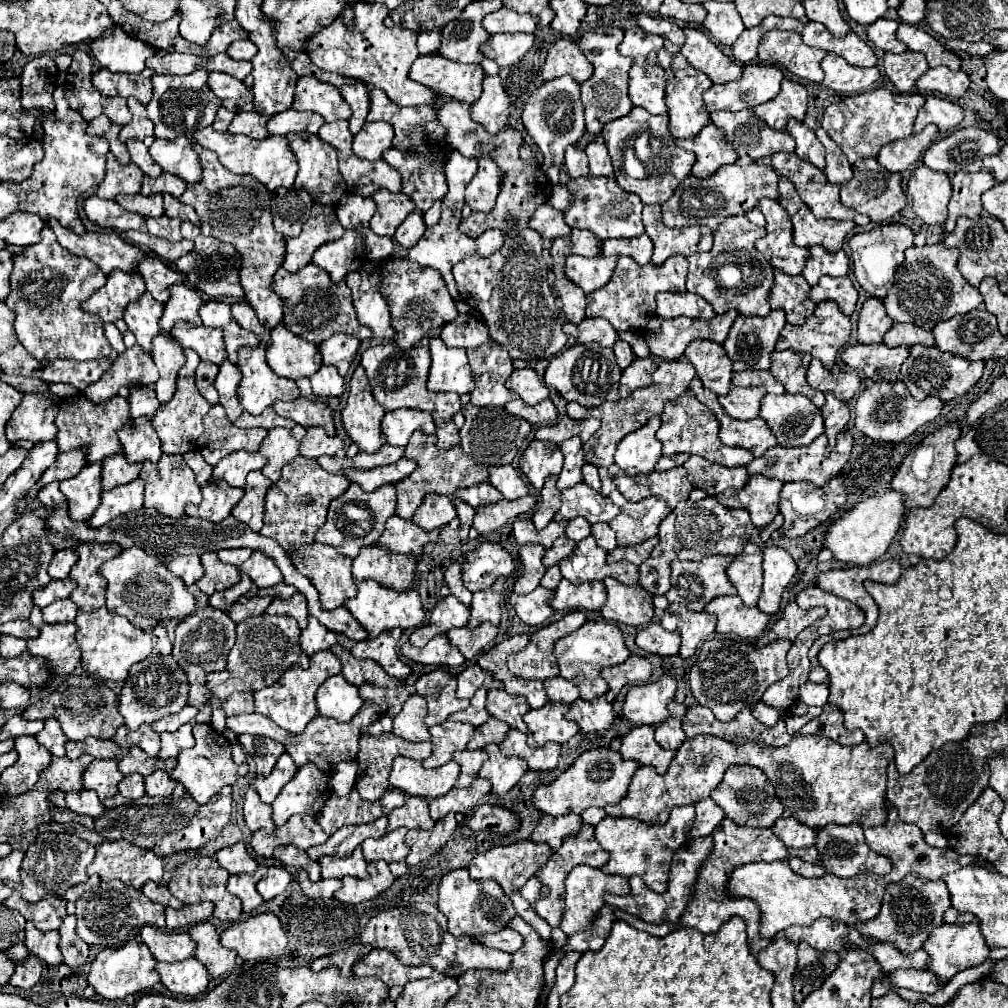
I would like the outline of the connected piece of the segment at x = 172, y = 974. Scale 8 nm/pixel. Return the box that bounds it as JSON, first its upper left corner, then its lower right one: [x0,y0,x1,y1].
[156,958,208,998]

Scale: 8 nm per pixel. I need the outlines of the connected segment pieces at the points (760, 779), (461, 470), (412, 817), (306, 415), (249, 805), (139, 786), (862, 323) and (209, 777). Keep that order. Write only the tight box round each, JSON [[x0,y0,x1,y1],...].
[[712,766,784,828],[396,432,488,520],[388,796,434,832],[274,396,334,436],[244,788,276,834],[118,774,144,800],[858,298,894,344],[170,724,248,804]]

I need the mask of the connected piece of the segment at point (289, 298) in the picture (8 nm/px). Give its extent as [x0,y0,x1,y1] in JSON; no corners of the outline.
[274,264,360,344]

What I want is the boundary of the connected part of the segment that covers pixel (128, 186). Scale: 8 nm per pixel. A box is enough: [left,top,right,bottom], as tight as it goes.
[98,154,142,200]

